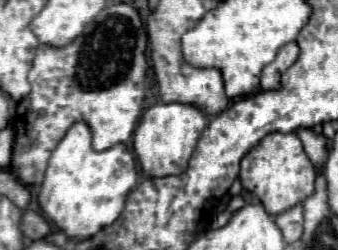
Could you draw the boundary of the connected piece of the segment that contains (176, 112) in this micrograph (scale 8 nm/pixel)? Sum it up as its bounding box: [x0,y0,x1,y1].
[133,104,211,176]

